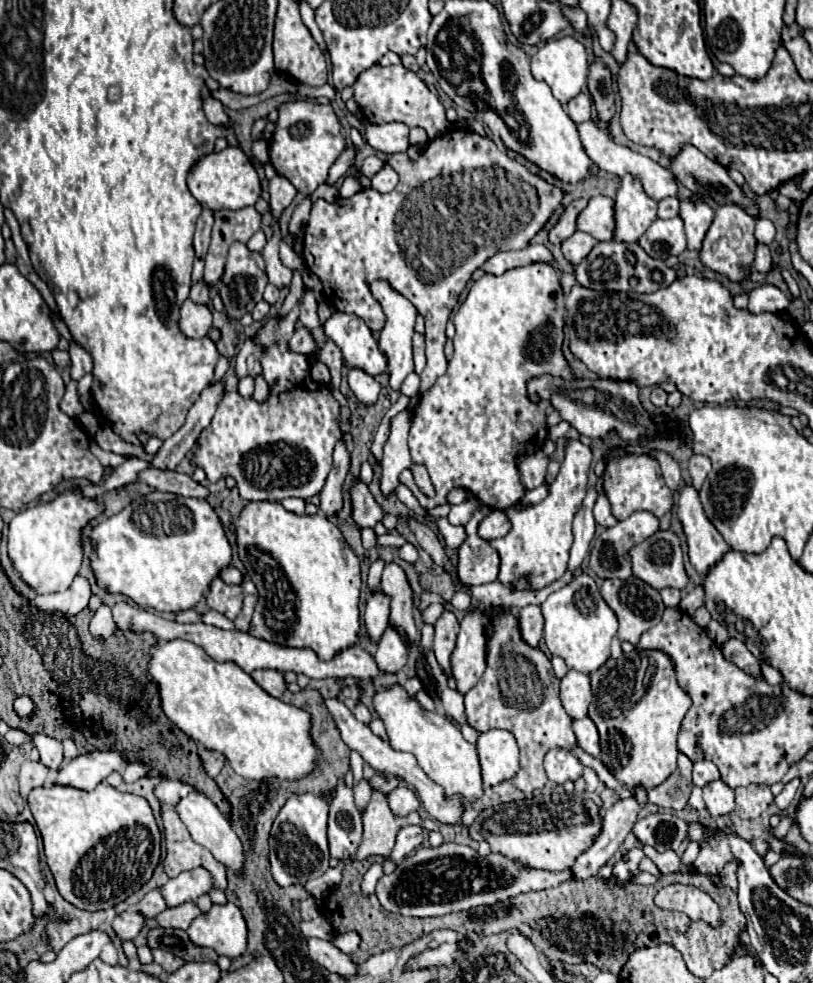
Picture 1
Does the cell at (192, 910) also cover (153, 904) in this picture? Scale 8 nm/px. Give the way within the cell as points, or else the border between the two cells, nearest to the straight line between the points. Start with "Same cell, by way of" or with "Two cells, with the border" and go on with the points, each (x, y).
Two cells, with the border (154, 921), (156, 917), (159, 914), (161, 914), (163, 910), (166, 910), (168, 907)

